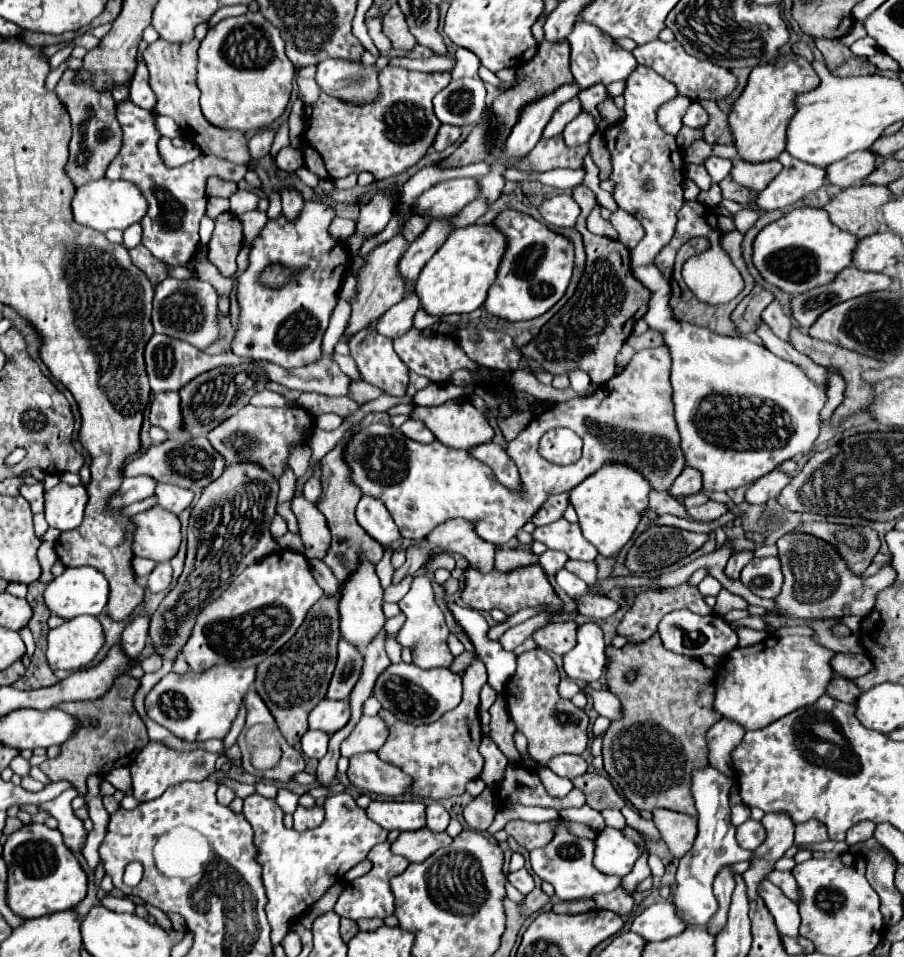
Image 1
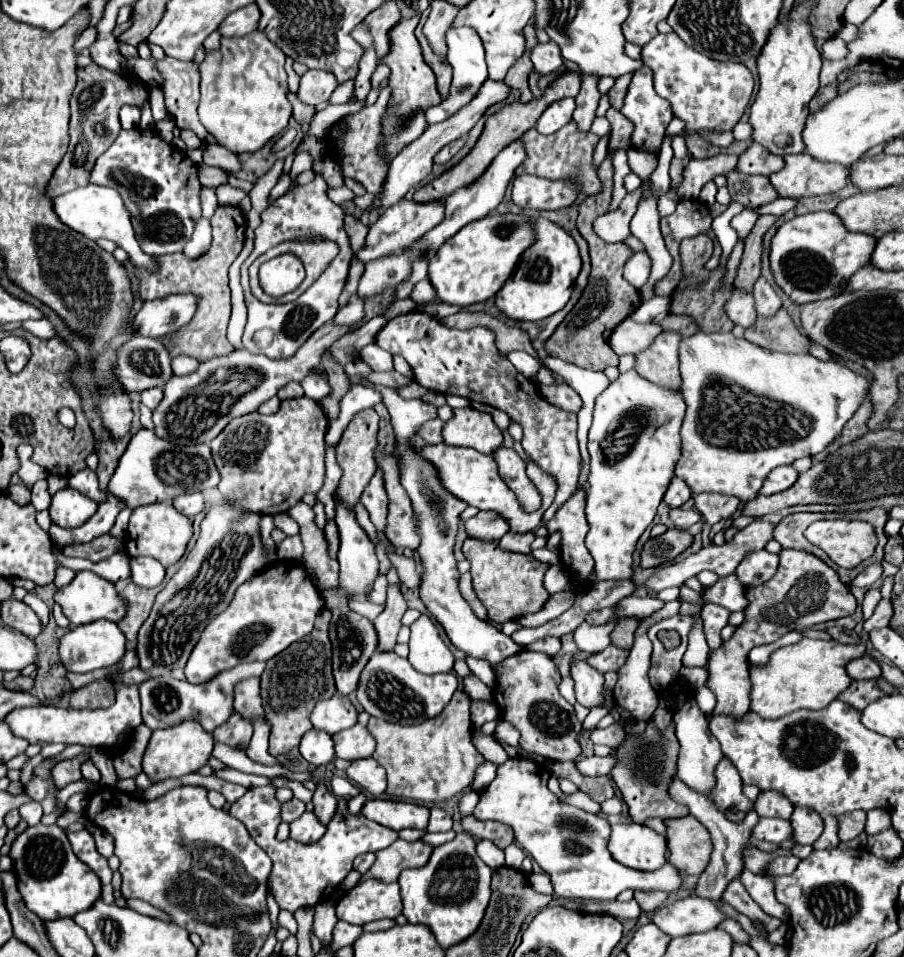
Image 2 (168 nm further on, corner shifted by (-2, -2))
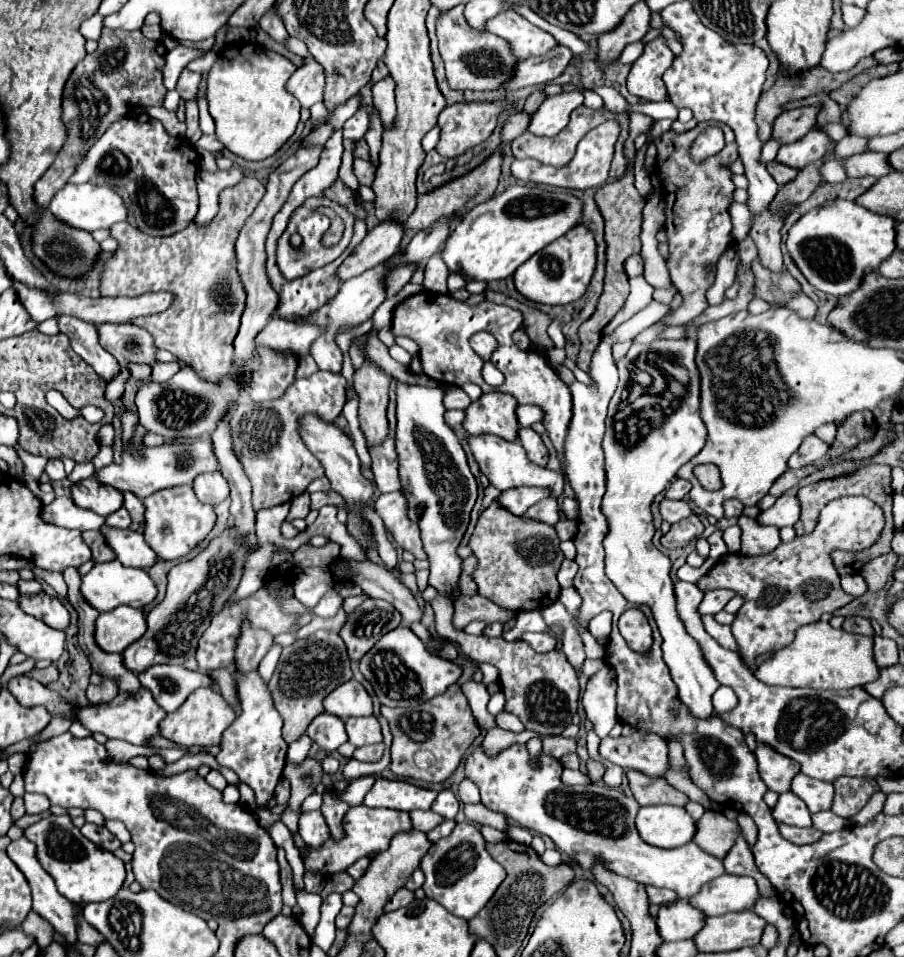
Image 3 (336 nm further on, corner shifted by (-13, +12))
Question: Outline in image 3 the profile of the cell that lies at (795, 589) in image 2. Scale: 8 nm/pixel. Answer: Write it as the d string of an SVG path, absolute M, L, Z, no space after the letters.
M844 496L838 500L828 502L818 516L816 528L804 536L796 536L792 542L782 544L776 554L768 554L766 558L748 558L744 554L726 554L708 576L704 576L698 586L702 590L712 588L730 588L736 594L744 598L744 606L738 610L736 620L732 622L732 634L738 644L738 654L744 660L744 664L750 668L750 672L756 672L756 658L758 654L764 654L766 650L780 650L786 646L786 640L792 640L796 630L804 624L816 622L824 612L834 612L854 600L852 594L846 594L840 586L840 574L832 562L830 552L832 550L848 550L848 552L860 552L870 548L884 530L884 514L878 504L874 504L866 496Z

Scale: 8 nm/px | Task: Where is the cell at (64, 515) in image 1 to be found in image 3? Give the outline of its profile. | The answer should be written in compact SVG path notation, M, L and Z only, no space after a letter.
M86 478L72 484L70 492L76 506L92 510L100 516L108 516L122 506L122 494L116 488L104 486L94 478Z

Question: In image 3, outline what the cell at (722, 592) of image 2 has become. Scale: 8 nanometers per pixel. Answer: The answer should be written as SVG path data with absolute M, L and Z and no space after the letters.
M716 588L716 590L708 590L702 604L700 604L700 614L716 614L720 612L730 598L734 598L736 592L734 590L724 590L724 588Z

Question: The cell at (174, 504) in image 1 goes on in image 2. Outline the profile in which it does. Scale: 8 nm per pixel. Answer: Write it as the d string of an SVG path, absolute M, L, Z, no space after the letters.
M201 492L185 494L185 496L177 496L177 498L173 500L173 506L175 506L181 514L193 518L195 514L199 514L199 512L205 510L205 498L203 498Z

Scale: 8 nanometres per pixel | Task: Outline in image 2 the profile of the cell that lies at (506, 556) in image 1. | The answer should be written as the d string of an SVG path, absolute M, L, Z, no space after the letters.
M507 532L499 546L503 550L511 550L511 552L521 552L521 554L529 554L531 552L531 542L535 540L535 534L533 532L523 532L523 534L517 534L517 532Z

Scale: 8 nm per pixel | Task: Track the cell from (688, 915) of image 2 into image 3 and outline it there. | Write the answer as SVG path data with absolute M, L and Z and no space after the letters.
M724 874L704 884L698 894L688 902L696 906L704 916L722 916L728 912L742 912L754 906L758 900L756 882L748 876Z

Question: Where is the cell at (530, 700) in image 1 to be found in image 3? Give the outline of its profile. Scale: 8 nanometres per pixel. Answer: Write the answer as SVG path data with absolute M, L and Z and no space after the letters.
M436 596L432 600L432 608L436 614L436 634L458 644L458 648L470 660L490 662L500 670L498 682L500 682L500 688L506 696L506 708L504 710L516 714L528 730L534 730L542 736L552 736L552 734L562 734L562 730L572 724L572 716L578 714L580 684L576 670L564 658L562 650L552 650L548 654L536 654L534 648L522 640L506 642L504 638L470 636L470 634L460 632L452 626L454 604L448 598Z

